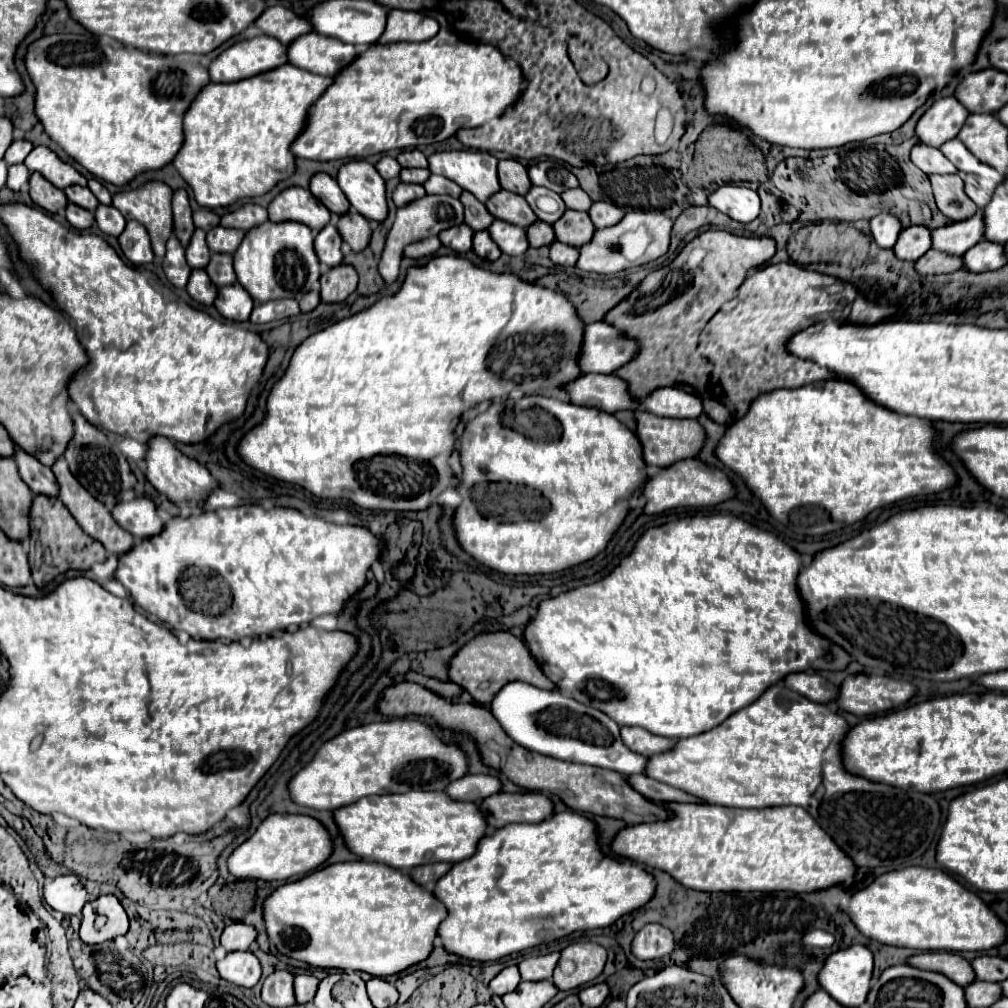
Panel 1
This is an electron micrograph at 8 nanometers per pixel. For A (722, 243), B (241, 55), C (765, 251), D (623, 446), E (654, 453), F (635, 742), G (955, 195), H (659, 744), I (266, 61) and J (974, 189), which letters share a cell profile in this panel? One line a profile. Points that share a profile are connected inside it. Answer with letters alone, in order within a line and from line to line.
A C
B I
D
E
F H
G
J

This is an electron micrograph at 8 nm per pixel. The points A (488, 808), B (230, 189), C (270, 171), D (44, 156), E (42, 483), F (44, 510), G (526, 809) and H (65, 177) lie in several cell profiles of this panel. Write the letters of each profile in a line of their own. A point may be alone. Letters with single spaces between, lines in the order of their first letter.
A G
B C
D H
E
F

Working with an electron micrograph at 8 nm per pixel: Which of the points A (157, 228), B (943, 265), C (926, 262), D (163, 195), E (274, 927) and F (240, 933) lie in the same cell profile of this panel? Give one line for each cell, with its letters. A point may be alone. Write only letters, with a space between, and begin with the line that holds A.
A D
B C
E
F

